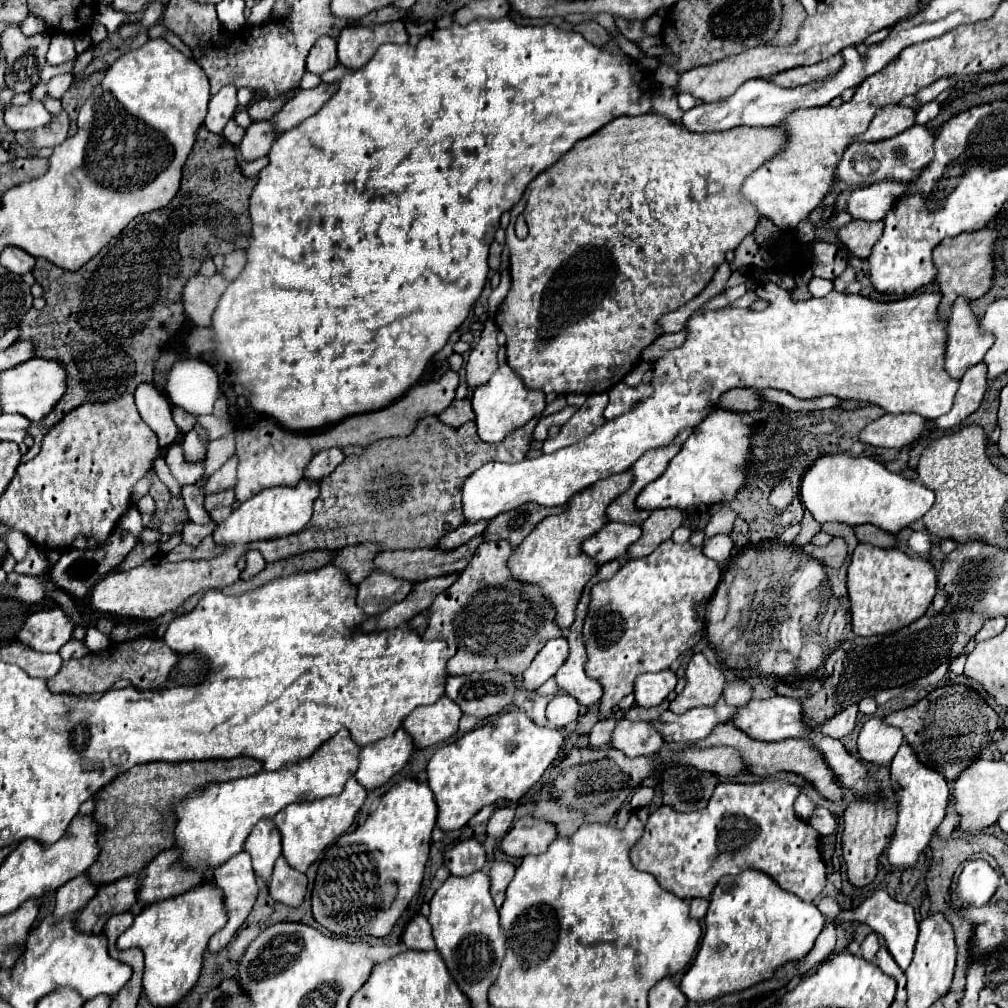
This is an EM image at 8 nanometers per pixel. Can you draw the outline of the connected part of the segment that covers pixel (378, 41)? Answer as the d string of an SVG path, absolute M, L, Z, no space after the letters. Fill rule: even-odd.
M352 22L342 30L338 38L338 60L350 70L358 70L376 54L378 46L386 42L392 44L408 42L404 22L390 22L376 28L358 26Z

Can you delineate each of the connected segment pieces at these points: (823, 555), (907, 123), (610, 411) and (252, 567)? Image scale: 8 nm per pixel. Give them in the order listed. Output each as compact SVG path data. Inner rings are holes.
M834 538L830 544L826 546L814 546L814 544L806 544L804 552L810 554L812 558L824 562L830 568L840 568L846 560L846 542L842 538Z
M888 106L874 116L870 128L862 136L858 136L856 142L878 142L884 138L892 138L914 124L916 124L916 110L906 106Z
M624 382L616 384L608 394L610 394L610 402L604 410L604 418L612 420L624 412L628 412L636 402L646 400L648 396L652 396L654 388L652 384L638 384L638 386L626 386Z
M250 550L250 552L246 554L246 568L244 568L244 572L240 574L240 578L242 578L242 580L248 580L248 578L256 576L258 572L262 572L264 566L266 566L266 562L264 562L262 554L260 554L258 550Z

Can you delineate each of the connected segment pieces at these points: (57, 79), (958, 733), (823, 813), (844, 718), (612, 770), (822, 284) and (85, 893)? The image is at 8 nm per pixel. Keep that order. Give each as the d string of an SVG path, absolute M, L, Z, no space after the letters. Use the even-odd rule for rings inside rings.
M60 74L60 76L54 76L50 82L48 82L48 96L52 98L62 98L64 92L70 88L74 76L72 74Z
M966 686L936 688L930 692L930 698L924 698L906 710L892 712L884 720L890 726L900 728L906 742L916 750L918 758L934 770L942 772L944 778L950 782L956 780L960 772L964 772L964 768L968 768L968 764L972 764L972 760L980 756L980 750L988 742L988 738L992 742L992 734L998 728L998 714L980 698L978 692L968 690ZM960 722L974 724L968 730L958 730L956 724Z
M816 808L806 820L806 824L812 826L820 836L830 836L836 830L836 818L826 808Z
M858 706L846 708L844 712L836 714L832 720L828 720L824 724L822 736L830 736L830 738L836 738L836 740L848 736L856 726L856 716L858 716Z
M572 748L562 762L548 768L532 816L554 824L558 836L564 838L572 836L582 824L608 824L630 798L630 792L638 788L646 776L658 774L658 766L660 760L656 756L628 758L614 748Z
M812 278L810 284L808 284L810 292L814 298L822 298L826 296L828 292L832 292L832 282L830 280L822 280L822 278Z
M84 874L68 880L60 890L58 890L58 896L56 896L56 908L54 908L54 916L56 918L62 918L66 914L74 914L74 912L80 912L88 900L94 898L98 886L92 884L92 880Z

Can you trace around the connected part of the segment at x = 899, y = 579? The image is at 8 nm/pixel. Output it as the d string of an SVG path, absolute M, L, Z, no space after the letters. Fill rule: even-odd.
M858 544L848 566L848 596L852 602L852 630L856 636L876 636L900 630L926 614L936 594L936 570L920 556L908 556L902 550L876 548L872 544Z

